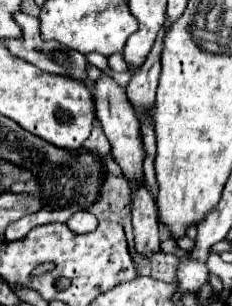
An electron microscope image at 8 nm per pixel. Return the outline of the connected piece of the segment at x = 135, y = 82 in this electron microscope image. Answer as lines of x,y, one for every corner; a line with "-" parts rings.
163,28
157,36
157,42
147,58
147,62
133,74
133,78
127,84
127,98
133,104
139,124
141,124
141,140
145,148
145,160
143,160
143,174
147,188
153,196
157,196
157,178
155,178
155,132
153,132
153,102
155,102
155,90
157,80
161,72
161,48
163,48
163,36
167,28

